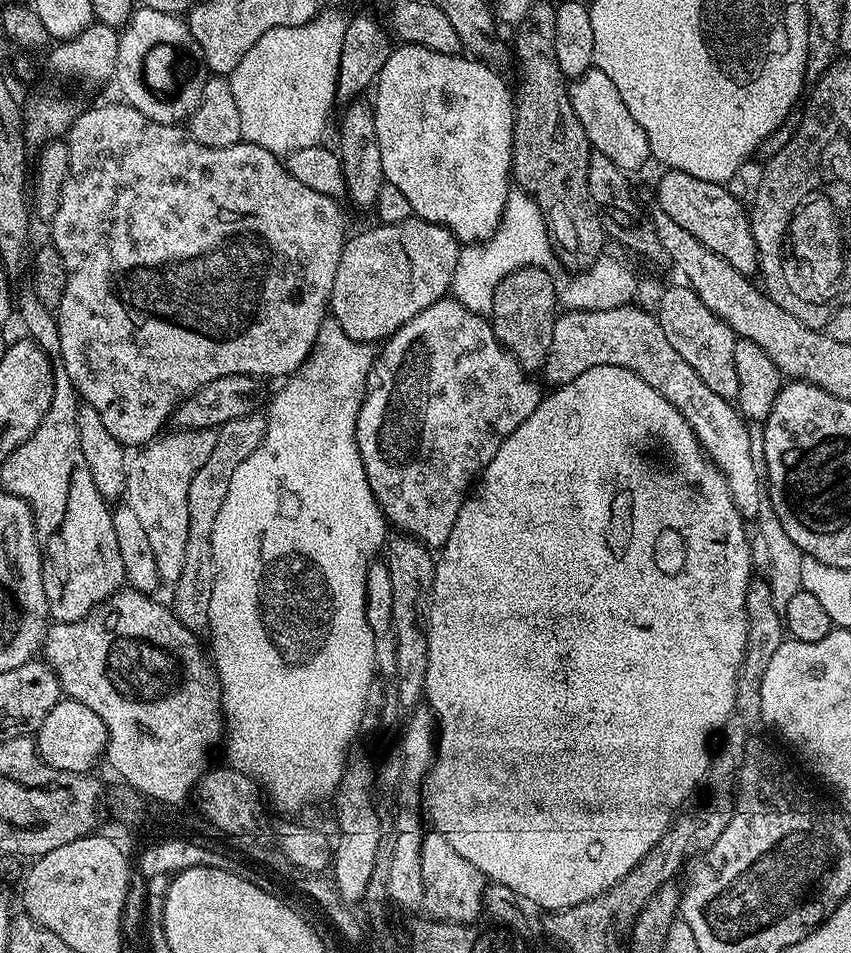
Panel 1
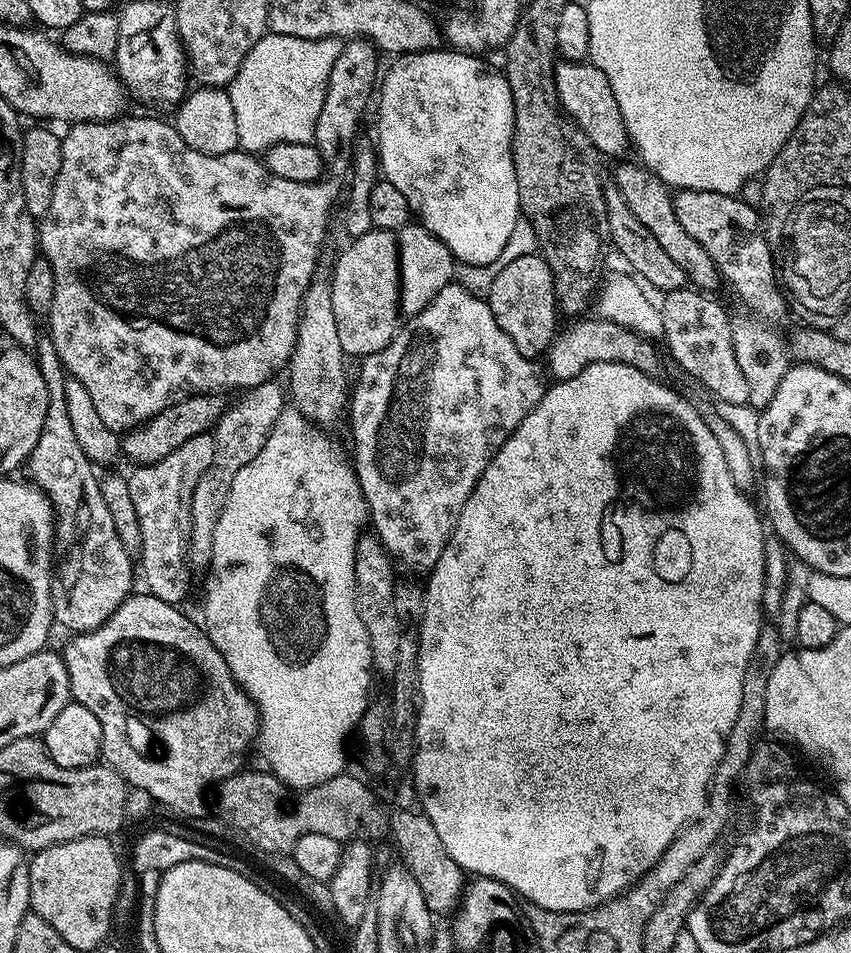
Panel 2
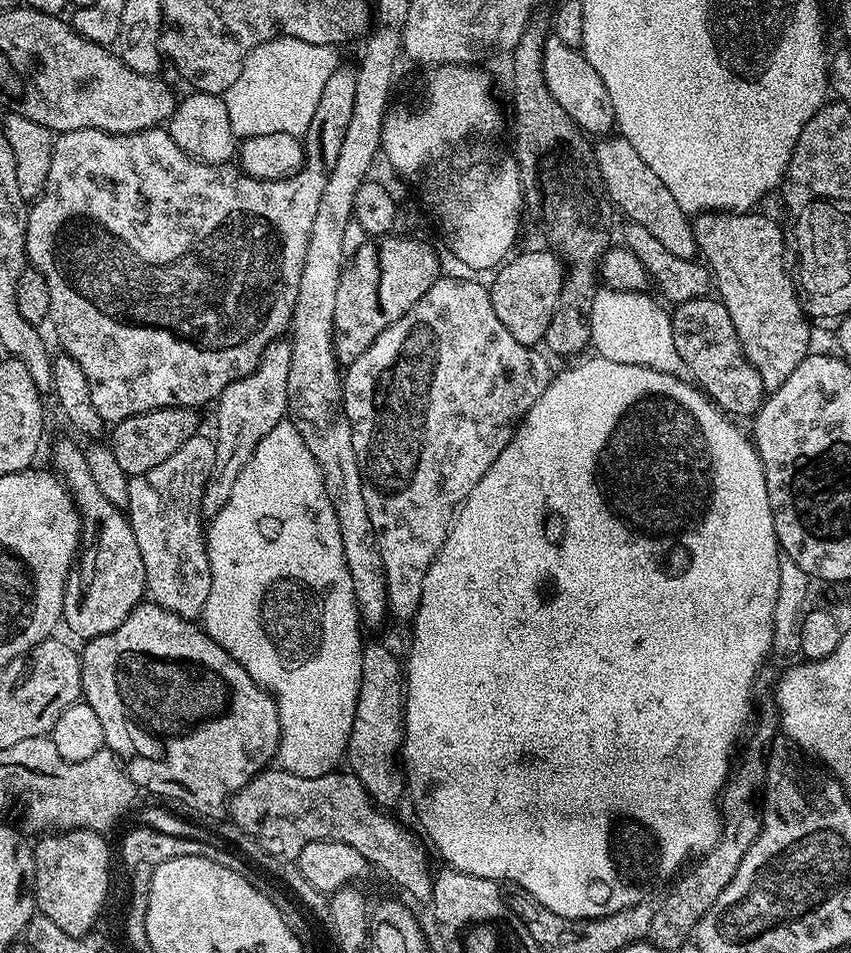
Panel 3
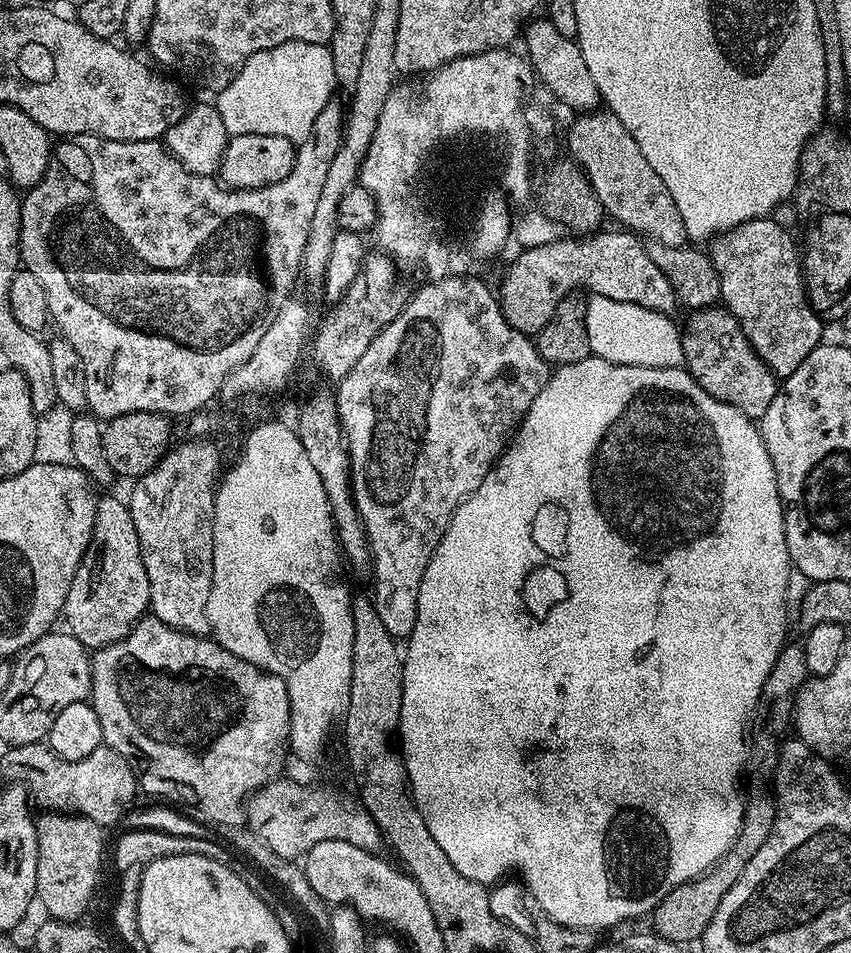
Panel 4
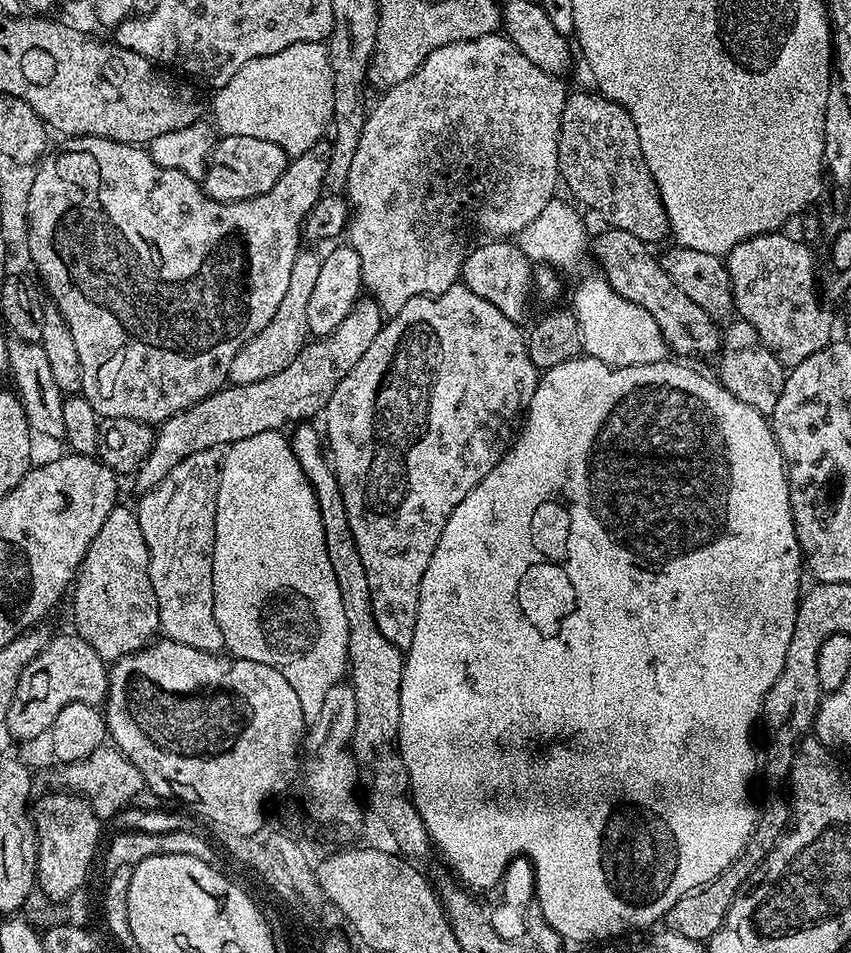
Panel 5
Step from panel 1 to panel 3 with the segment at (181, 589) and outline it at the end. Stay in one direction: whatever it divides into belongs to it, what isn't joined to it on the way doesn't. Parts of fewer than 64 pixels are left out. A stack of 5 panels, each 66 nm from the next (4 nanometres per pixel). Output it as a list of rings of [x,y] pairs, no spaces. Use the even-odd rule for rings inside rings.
[[[281,338],[262,354],[260,363],[250,374],[230,382],[226,390],[215,401],[216,436],[214,435],[214,470],[210,470],[210,478],[206,478],[206,490],[202,494],[201,513],[211,518],[226,506],[226,498],[230,498],[230,490],[234,490],[234,481],[242,474],[242,466],[250,462],[258,442],[274,430],[274,426],[282,423],[288,416],[288,379],[290,378],[290,354],[292,345]]]

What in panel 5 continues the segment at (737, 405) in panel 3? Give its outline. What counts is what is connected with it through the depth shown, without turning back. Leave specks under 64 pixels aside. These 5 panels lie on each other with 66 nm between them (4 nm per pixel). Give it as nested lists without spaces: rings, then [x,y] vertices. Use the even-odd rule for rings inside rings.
[[[739,318],[733,319],[728,329],[723,329],[719,337],[718,357],[715,375],[721,386],[730,390],[738,402],[746,402],[746,406],[754,406],[758,411],[770,414],[774,410],[774,402],[784,385],[785,365],[780,363],[775,352],[771,352],[758,338],[758,330],[750,326],[750,322]]]

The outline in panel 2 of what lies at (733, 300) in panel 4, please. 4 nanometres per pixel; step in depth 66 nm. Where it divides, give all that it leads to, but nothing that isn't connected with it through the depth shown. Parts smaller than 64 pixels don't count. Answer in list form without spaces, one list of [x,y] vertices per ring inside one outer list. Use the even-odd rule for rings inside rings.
[[[686,188],[673,195],[672,205],[678,222],[682,222],[690,238],[714,258],[723,283],[732,287],[733,294],[744,307],[744,316],[732,316],[734,358],[738,358],[738,366],[750,386],[748,404],[762,410],[770,398],[774,398],[778,382],[782,382],[790,367],[790,344],[785,337],[784,340],[780,337],[780,323],[790,313],[790,304],[778,279],[761,213],[740,199],[744,198]]]

